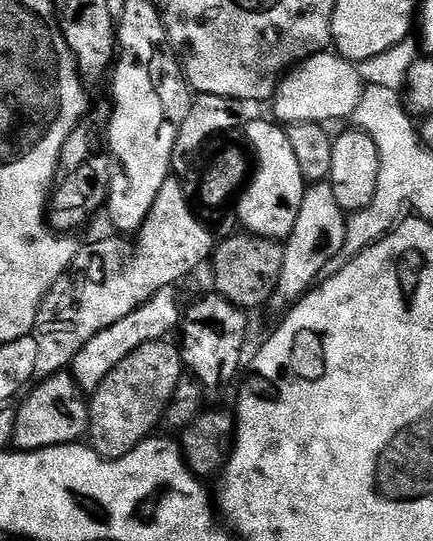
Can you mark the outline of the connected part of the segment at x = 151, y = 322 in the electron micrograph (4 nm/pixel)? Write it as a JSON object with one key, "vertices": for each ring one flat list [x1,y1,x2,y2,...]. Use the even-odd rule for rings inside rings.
{"vertices":[[175,288,158,291,154,299,142,303,138,311,130,311,126,319,118,319,114,327,106,327,106,331,98,331,98,335,94,335,94,339,90,339,90,343,86,343,86,347,78,351,70,366,70,372,85,395,98,391,98,387,102,387,102,379,106,379,106,375,110,375,110,371,114,371,114,367,118,367,118,363,122,363,122,359,130,355,130,351,138,351,142,343,163,341,172,335,168,333,174,332,175,329,177,332,181,328,182,305,180,309,180,297,176,292]]}

